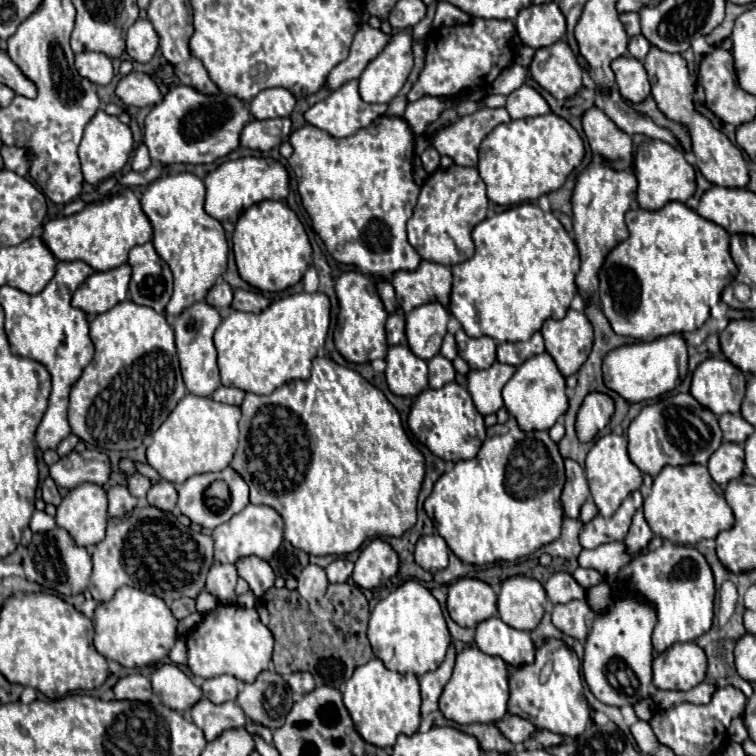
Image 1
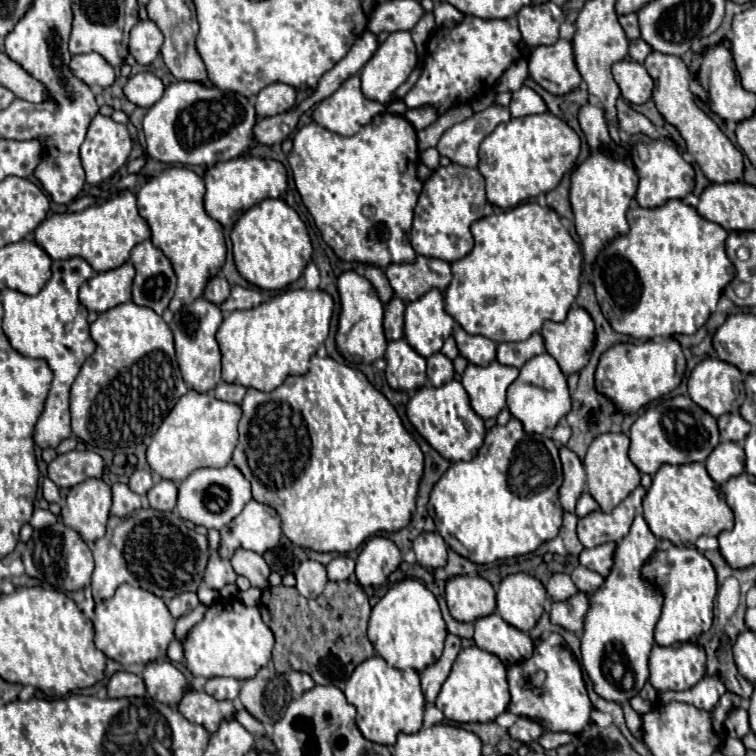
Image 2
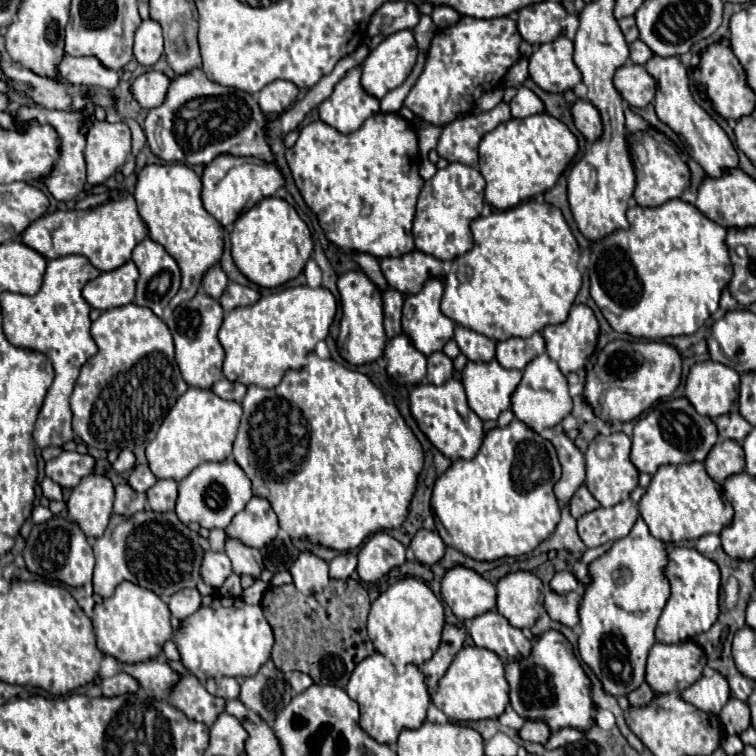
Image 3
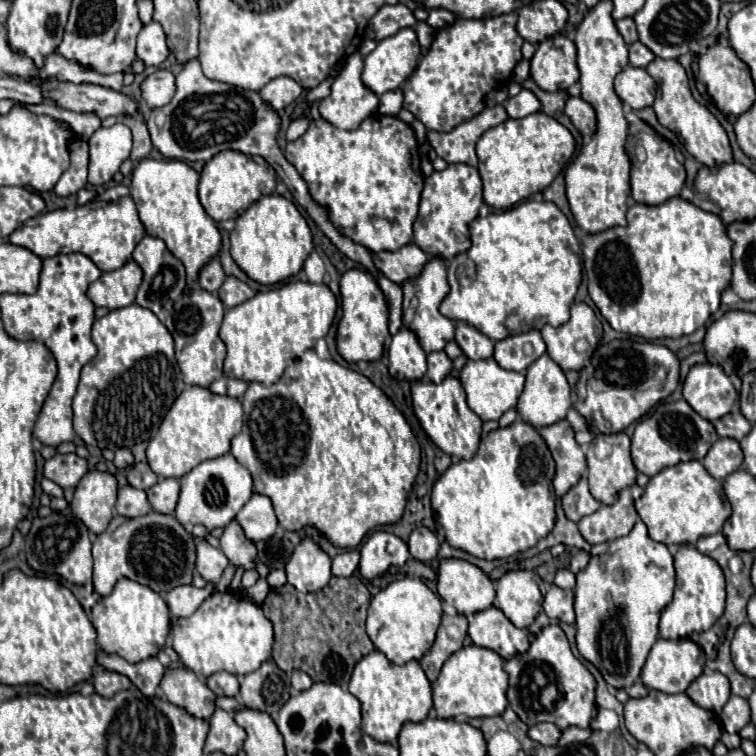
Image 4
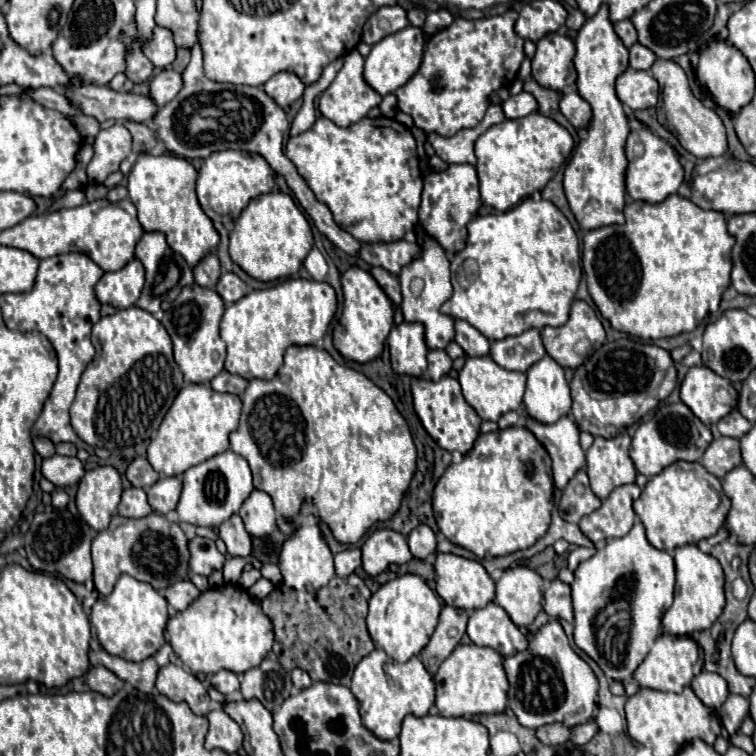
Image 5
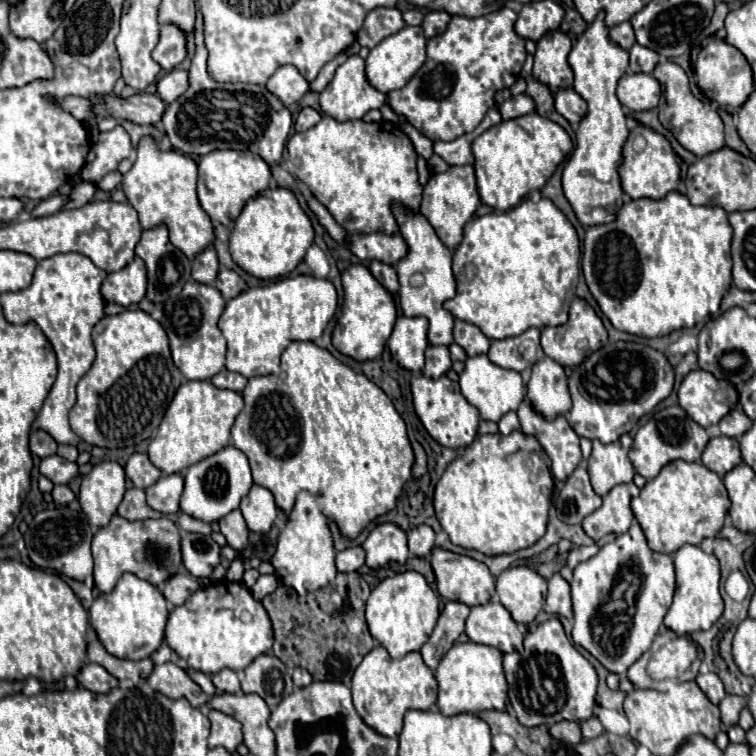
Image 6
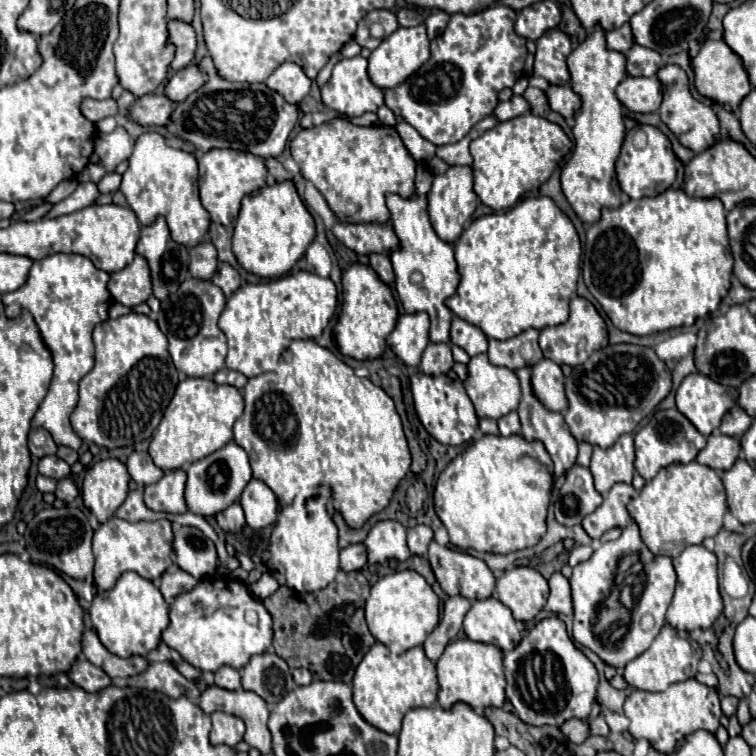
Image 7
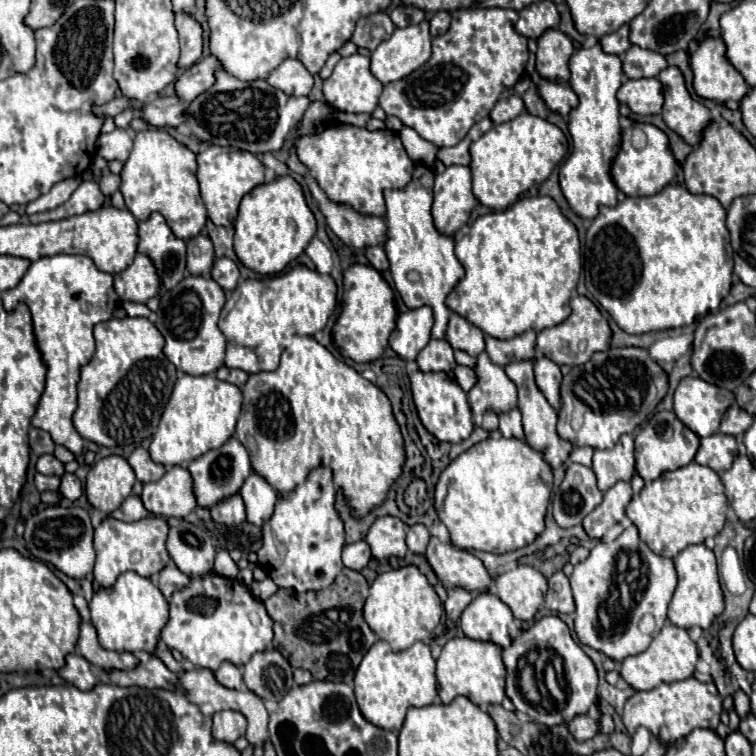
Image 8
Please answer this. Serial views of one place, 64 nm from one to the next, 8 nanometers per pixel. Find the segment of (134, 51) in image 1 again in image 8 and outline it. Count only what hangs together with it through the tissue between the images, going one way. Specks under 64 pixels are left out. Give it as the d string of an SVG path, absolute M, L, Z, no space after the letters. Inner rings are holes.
M188 12L176 14L176 30L180 36L180 64L196 64L202 58L204 50L204 28Z

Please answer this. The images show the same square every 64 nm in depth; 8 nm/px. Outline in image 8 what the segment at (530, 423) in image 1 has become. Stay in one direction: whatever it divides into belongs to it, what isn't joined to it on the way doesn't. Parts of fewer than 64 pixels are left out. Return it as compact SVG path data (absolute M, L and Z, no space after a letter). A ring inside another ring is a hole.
M538 356L534 362L534 376L538 388L544 392L546 400L552 404L552 408L560 408L560 368L546 356Z

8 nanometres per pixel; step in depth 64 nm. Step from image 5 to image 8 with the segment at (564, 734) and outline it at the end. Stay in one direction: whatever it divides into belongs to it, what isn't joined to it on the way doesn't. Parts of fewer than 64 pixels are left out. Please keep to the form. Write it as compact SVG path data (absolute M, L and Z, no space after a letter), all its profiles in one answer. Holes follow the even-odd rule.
M588 714L576 716L570 724L568 730L576 736L576 740L588 740L600 732L600 718L592 718Z

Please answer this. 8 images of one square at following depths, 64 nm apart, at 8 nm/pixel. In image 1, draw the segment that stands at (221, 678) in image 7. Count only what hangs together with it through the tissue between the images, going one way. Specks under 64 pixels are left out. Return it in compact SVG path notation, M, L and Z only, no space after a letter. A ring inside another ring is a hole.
M234 676L208 678L202 684L202 692L214 704L222 704L222 702L228 702L228 700L236 700L236 696L238 696L238 680Z

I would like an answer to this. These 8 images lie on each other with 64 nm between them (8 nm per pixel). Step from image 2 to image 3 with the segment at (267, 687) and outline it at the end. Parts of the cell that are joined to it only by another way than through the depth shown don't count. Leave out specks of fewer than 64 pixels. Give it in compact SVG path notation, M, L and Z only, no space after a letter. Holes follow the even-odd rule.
M268 660L254 676L240 680L240 700L248 710L272 724L280 708L290 700L290 686L274 662Z

